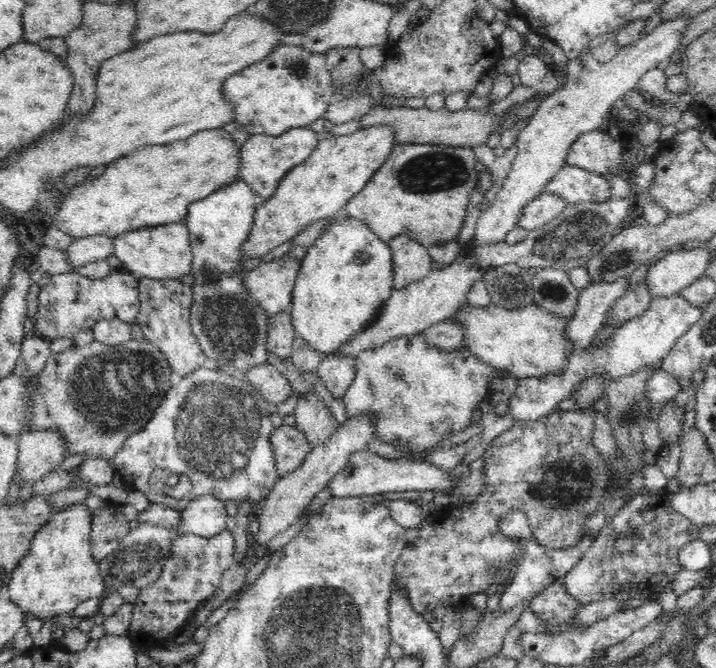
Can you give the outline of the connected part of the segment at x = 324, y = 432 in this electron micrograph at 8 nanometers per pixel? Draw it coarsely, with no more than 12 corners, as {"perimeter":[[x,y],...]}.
{"perimeter":[[300,395],[295,428],[313,448],[335,432],[334,416],[315,395]]}

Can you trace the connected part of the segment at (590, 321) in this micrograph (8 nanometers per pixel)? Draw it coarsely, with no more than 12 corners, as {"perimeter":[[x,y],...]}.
{"perimeter":[[630,277],[580,289],[566,335],[587,348],[603,328]]}

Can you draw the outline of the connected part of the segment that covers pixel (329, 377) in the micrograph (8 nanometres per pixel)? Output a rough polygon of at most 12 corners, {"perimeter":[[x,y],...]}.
{"perimeter":[[324,356],[317,375],[334,398],[355,380],[356,357]]}

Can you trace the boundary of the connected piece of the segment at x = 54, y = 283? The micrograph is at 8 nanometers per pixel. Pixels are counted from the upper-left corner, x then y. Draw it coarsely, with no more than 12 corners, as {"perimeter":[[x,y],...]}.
{"perimeter":[[50,275],[32,336],[74,339],[100,320],[132,325],[139,277]]}

